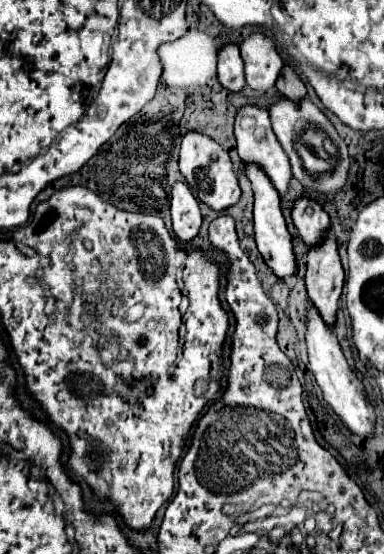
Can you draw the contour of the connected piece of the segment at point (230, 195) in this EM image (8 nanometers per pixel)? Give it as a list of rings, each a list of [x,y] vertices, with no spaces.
[[[187,132],[181,142],[181,156],[179,156],[179,172],[185,176],[191,192],[197,200],[205,202],[209,208],[223,212],[239,202],[241,188],[237,184],[237,176],[233,174],[229,154],[209,136],[199,132]]]

